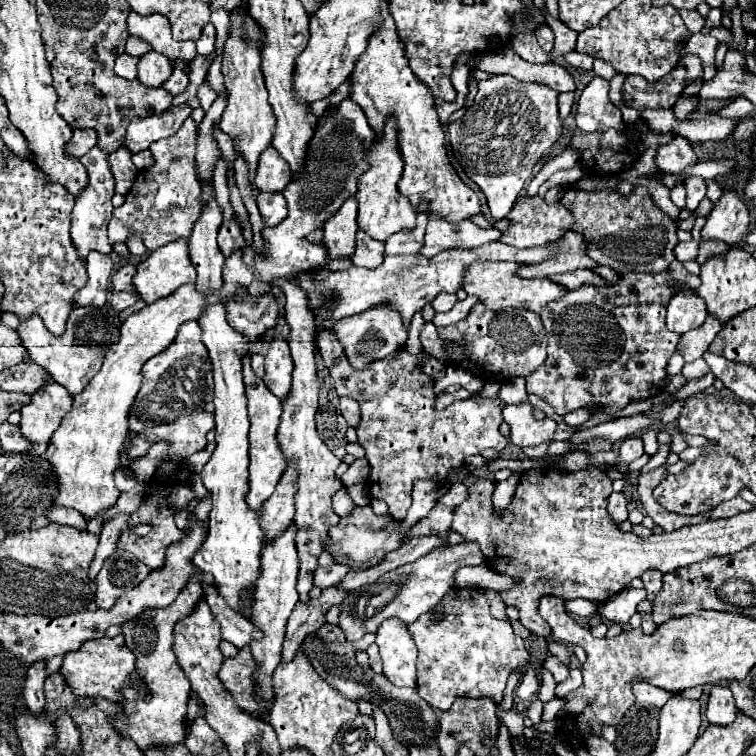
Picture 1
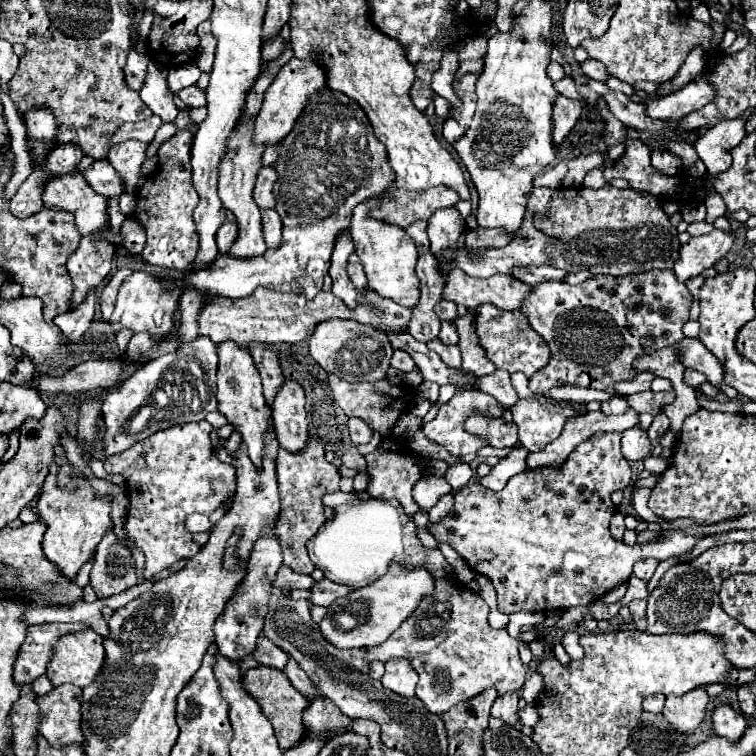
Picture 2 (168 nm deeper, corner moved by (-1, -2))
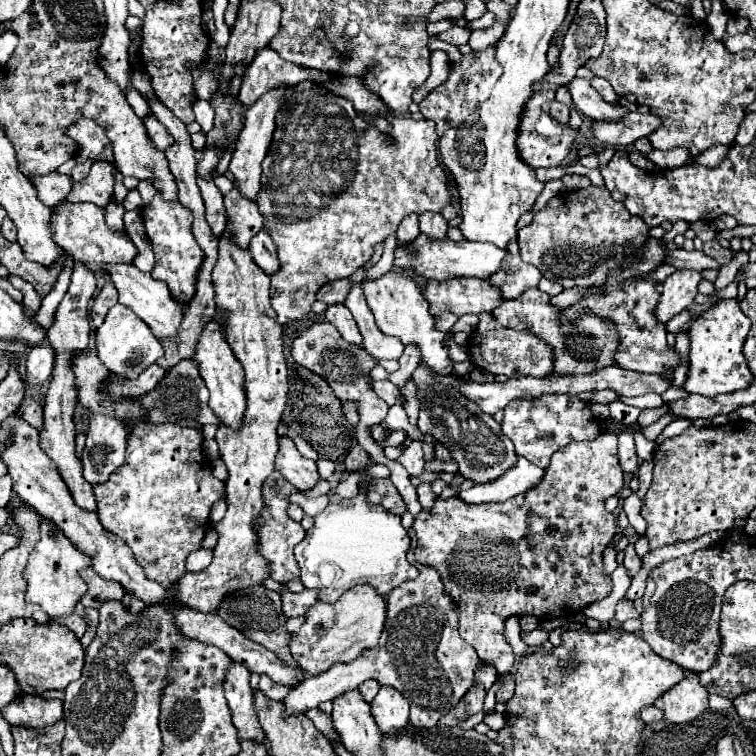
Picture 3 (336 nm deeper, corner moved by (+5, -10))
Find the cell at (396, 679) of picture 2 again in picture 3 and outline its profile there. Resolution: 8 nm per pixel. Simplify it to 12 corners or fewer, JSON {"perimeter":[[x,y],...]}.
{"perimeter":[[390,686],[370,702],[378,730],[406,732],[408,702]]}

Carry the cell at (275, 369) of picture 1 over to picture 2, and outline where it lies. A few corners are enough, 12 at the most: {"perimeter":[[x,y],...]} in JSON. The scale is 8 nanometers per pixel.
{"perimeter":[[286,378],[272,402],[276,438],[302,450],[304,388]]}

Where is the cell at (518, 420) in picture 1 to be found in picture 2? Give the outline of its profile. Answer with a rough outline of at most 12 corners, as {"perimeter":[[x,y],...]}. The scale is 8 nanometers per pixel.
{"perimeter":[[524,398],[510,408],[528,452],[562,432],[572,408],[542,408]]}

